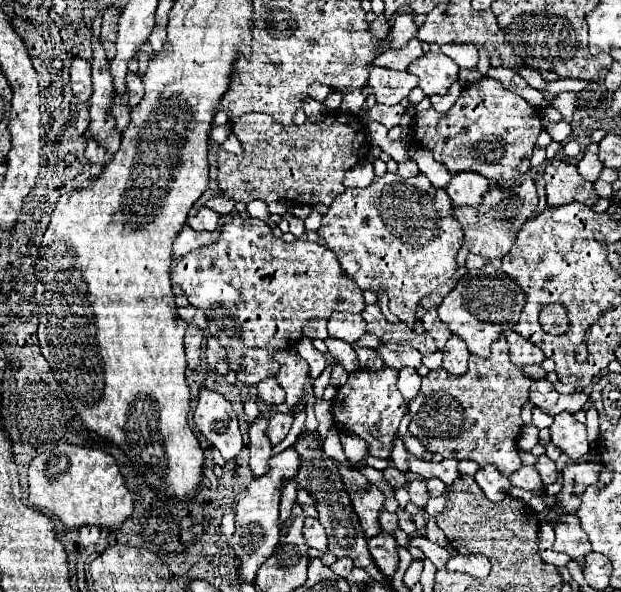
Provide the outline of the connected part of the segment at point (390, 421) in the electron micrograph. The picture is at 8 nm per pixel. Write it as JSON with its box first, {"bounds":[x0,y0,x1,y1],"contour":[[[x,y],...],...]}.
{"bounds":[333,368,407,458],"contour":[[[383,368],[383,370],[355,370],[349,374],[347,384],[337,388],[337,396],[333,398],[333,416],[335,426],[341,432],[353,432],[367,440],[367,452],[377,458],[389,458],[393,448],[393,438],[399,428],[399,422],[407,410],[405,400],[397,390],[399,370]]]}

